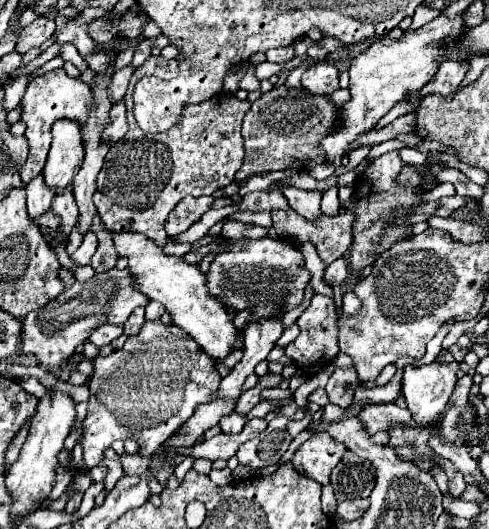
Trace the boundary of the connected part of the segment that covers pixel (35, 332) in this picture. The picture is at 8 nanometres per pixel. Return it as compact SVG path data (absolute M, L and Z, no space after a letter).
M111 269L95 273L85 283L73 283L51 303L27 313L21 319L19 353L33 355L45 373L55 373L65 359L69 359L75 347L85 341L99 325L113 323L123 325L135 307L145 307L149 299L135 287L135 277L129 269Z

